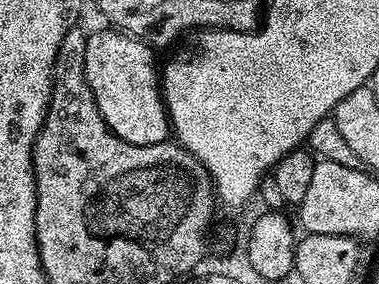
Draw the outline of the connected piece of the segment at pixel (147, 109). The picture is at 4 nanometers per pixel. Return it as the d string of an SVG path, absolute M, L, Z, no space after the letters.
M109 26L103 32L90 32L86 37L84 50L84 70L88 78L88 86L96 98L96 106L104 118L104 122L124 142L132 142L136 146L152 146L167 143L171 135L170 118L166 115L166 101L162 98L160 72L154 68L155 49L127 32L117 31Z

